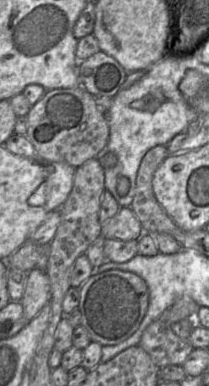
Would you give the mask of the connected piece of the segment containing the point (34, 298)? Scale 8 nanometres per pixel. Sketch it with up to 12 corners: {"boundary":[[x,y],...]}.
{"boundary":[[46,271],[27,273],[20,300],[27,322],[50,302]]}

